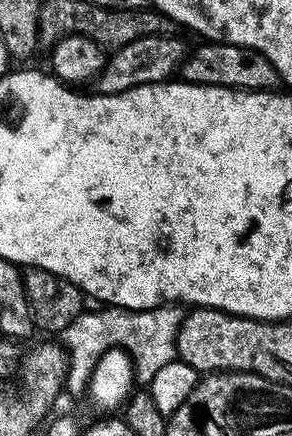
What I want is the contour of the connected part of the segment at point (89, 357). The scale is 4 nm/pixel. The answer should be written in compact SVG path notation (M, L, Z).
M176 304L155 306L153 310L103 308L82 313L62 332L62 345L68 356L67 393L80 394L89 389L98 360L107 350L125 350L132 357L132 369L141 383L151 384L159 370L177 361L176 337L185 311Z

